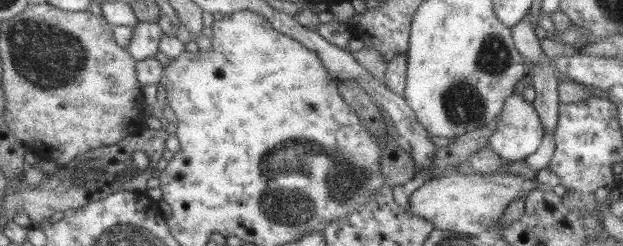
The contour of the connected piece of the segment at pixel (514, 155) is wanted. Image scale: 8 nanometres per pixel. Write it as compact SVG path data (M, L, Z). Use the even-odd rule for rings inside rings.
M513 92L504 100L497 118L487 144L498 156L508 162L521 161L538 148L543 130L531 102L524 102L520 94Z

